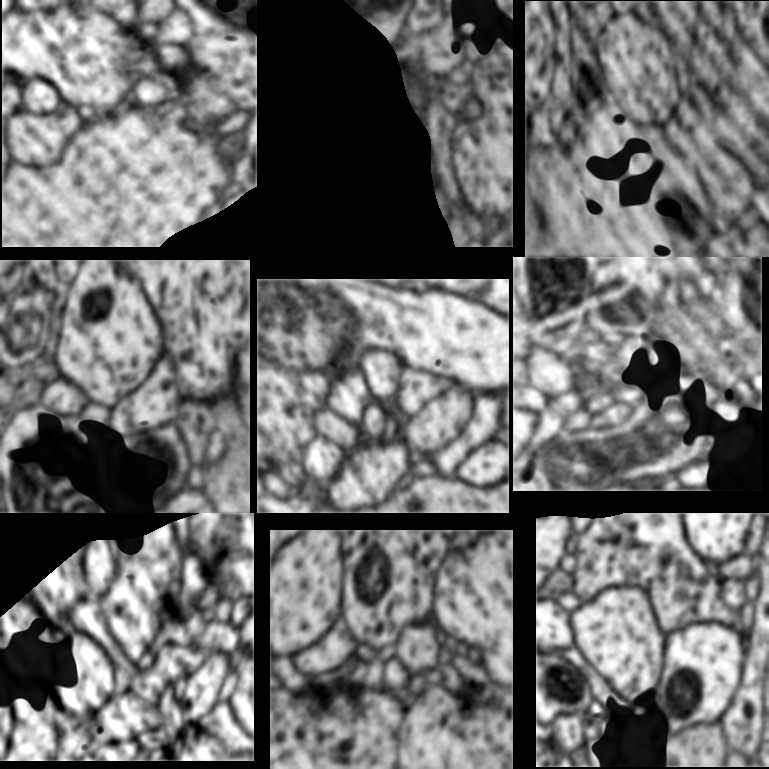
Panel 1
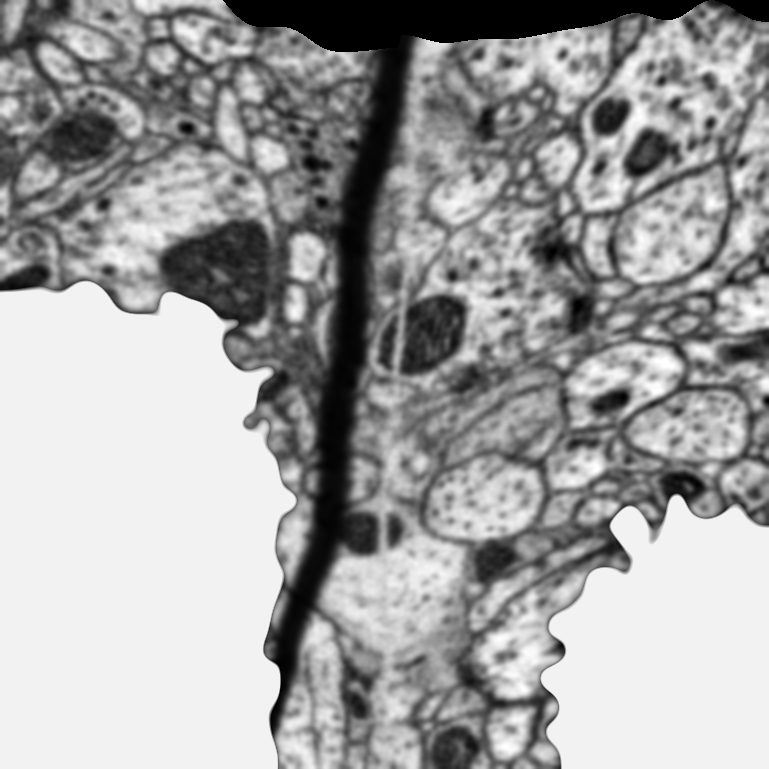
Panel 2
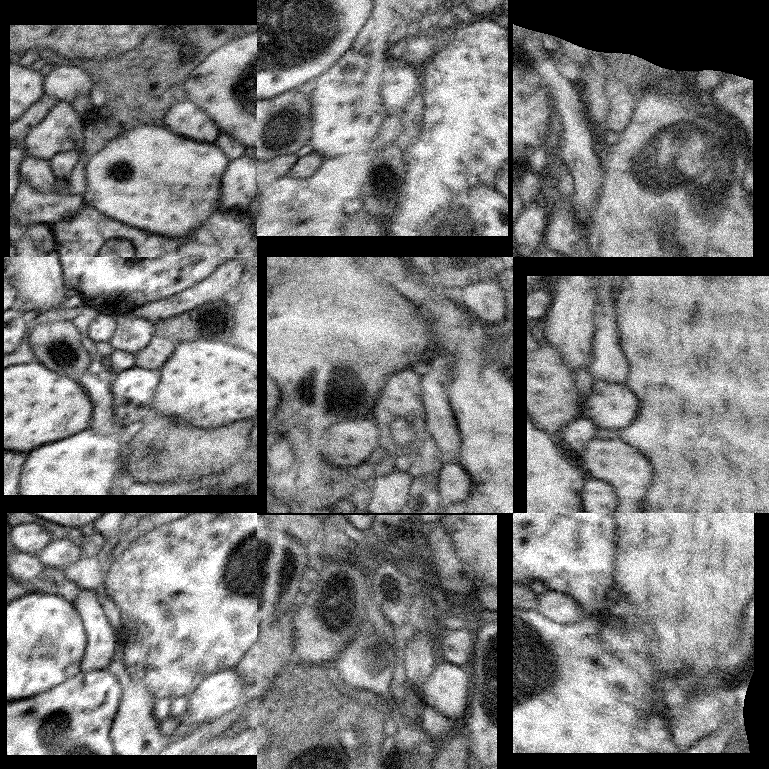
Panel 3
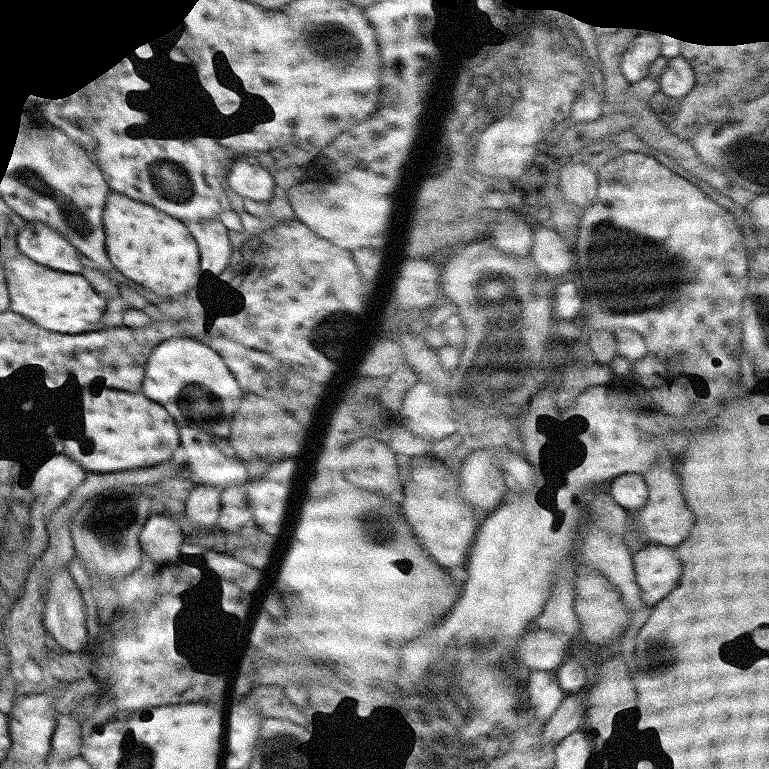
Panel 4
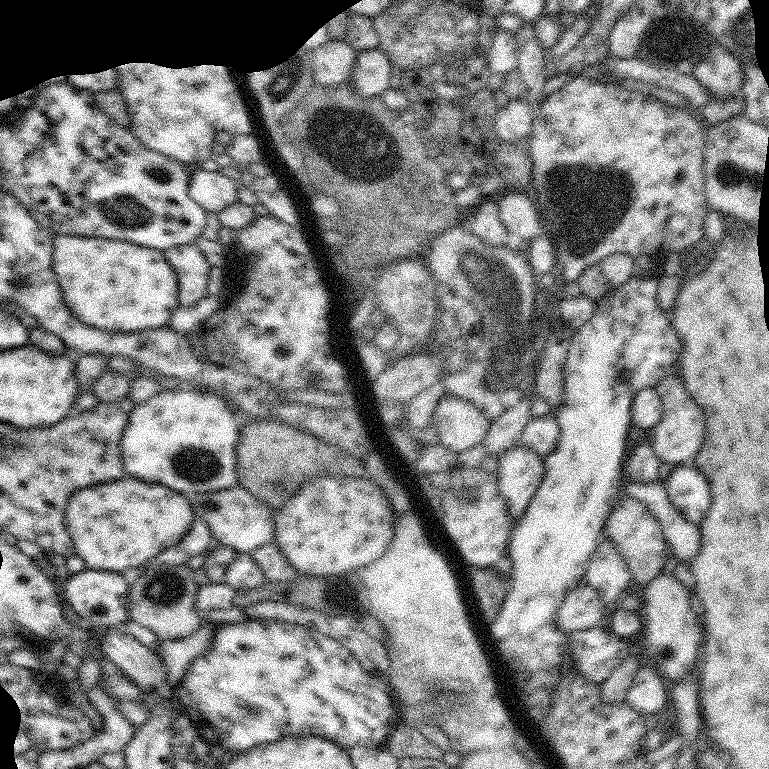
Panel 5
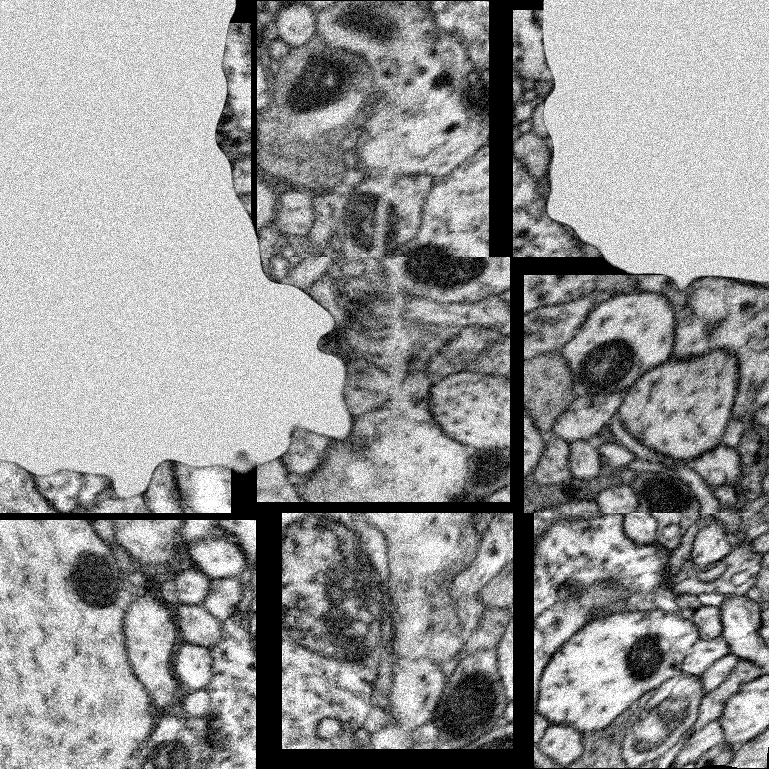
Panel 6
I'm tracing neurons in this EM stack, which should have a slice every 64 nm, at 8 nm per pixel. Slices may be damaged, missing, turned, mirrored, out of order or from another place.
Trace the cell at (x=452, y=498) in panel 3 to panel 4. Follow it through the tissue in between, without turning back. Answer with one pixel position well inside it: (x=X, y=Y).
(x=521, y=473)

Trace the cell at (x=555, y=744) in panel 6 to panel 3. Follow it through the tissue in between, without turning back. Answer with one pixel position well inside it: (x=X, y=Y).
(x=186, y=120)

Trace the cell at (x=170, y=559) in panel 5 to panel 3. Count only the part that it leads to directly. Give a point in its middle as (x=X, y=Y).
(x=103, y=422)

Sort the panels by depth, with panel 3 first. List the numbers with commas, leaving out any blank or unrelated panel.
3, 2, 5, 1, 4, 6

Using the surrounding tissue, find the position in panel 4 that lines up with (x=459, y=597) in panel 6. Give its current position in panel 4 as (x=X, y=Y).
(x=309, y=677)

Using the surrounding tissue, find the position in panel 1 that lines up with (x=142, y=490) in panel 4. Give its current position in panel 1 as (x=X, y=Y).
(x=590, y=695)

